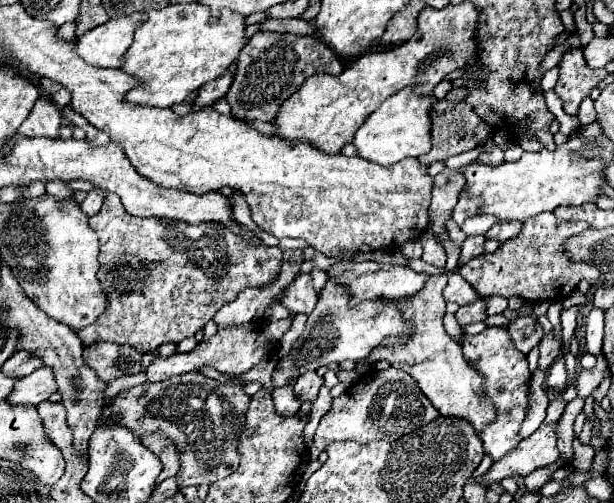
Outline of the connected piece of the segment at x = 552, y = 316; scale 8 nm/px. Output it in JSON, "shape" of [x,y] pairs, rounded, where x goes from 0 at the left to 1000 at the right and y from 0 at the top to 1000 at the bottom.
{"shape":[[[896,600],[896,608],[891,618],[891,630],[901,646],[904,670],[915,678],[915,652],[912,646],[912,624],[917,614],[914,600]]]}

